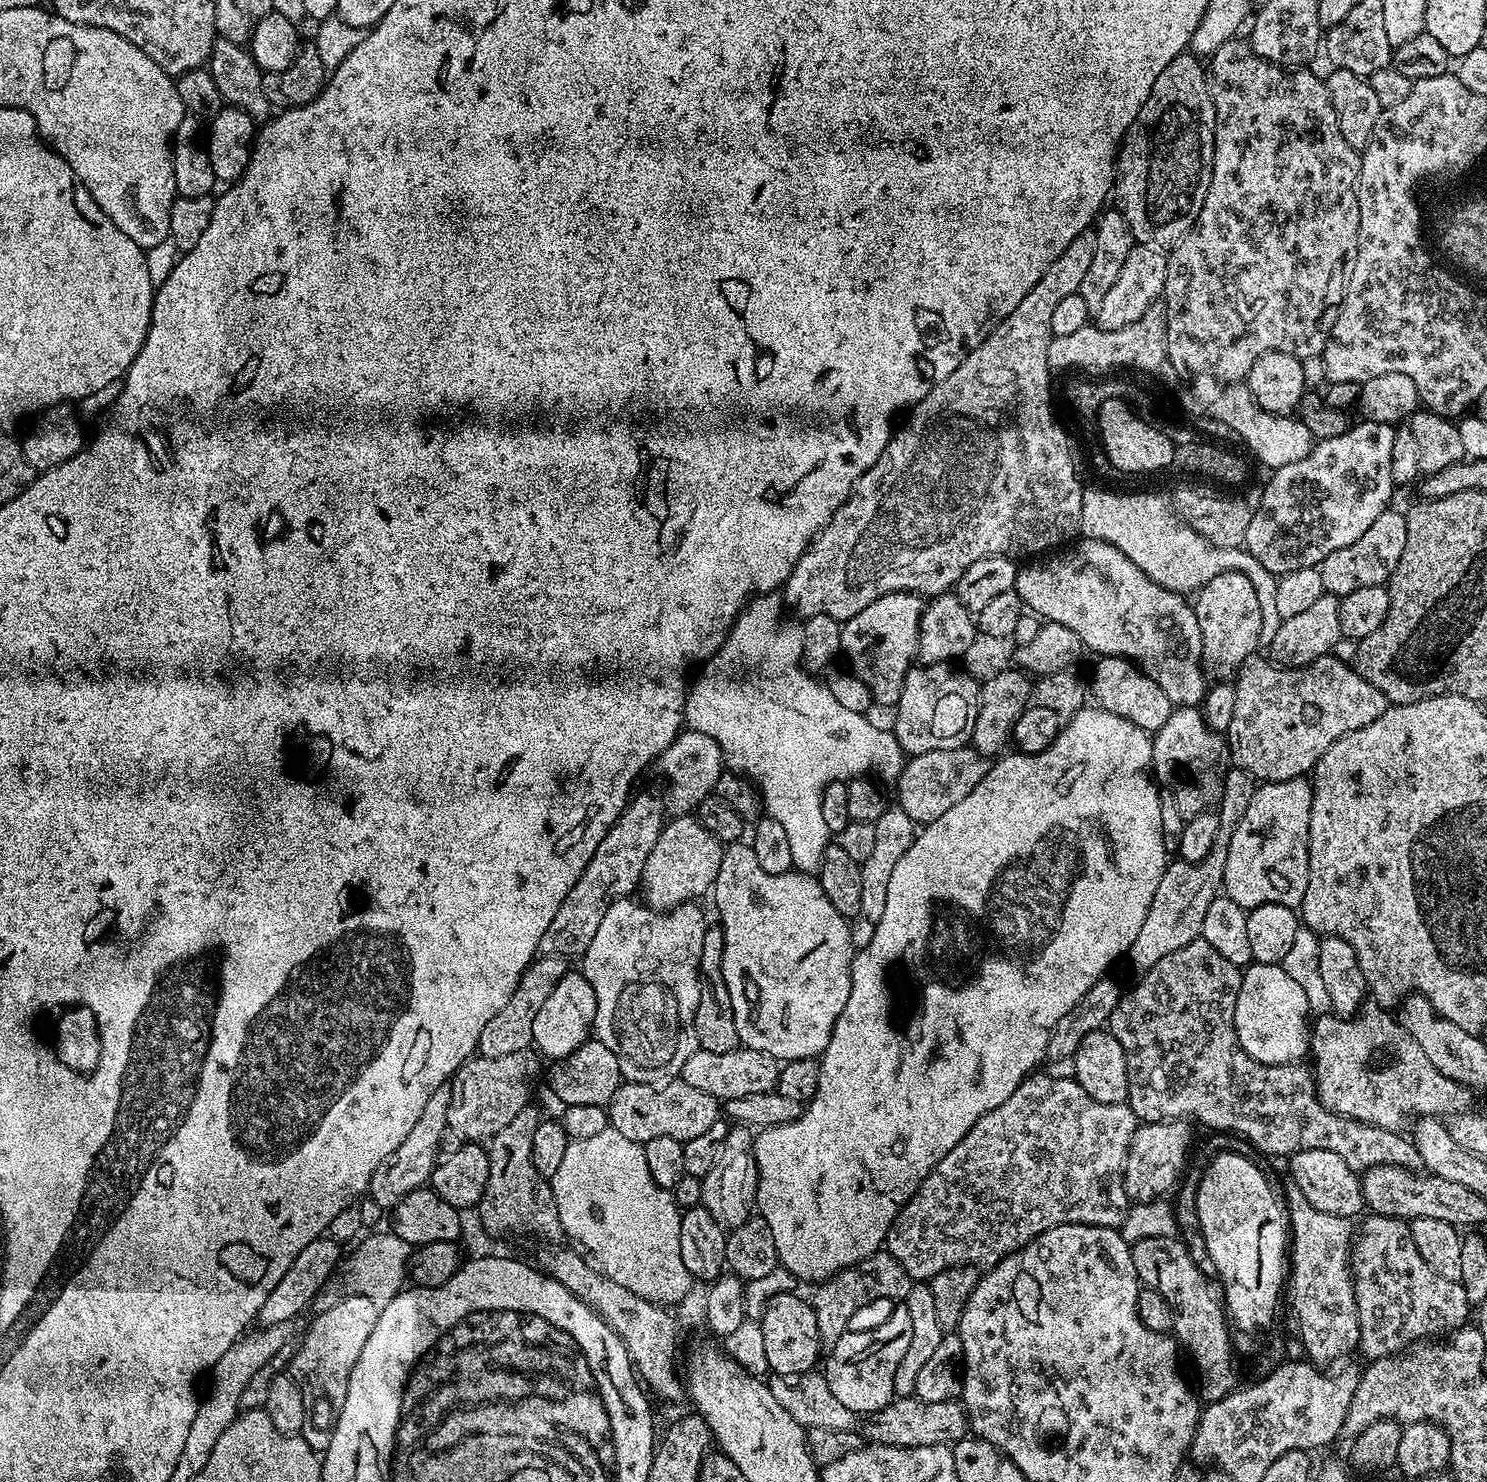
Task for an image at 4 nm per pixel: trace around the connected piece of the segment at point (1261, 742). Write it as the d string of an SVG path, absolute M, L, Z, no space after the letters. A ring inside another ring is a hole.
M1257 654L1246 658L1246 662L1236 672L1234 716L1226 733L1231 763L1249 772L1258 782L1273 784L1279 780L1307 777L1322 754L1326 754L1326 750L1330 750L1338 738L1354 730L1362 730L1362 726L1370 726L1370 722L1374 722L1374 718L1382 718L1390 706L1382 690L1370 686L1370 682L1359 676L1349 661L1347 664L1339 660L1336 654L1323 656L1300 668L1281 666L1267 655L1264 656Z

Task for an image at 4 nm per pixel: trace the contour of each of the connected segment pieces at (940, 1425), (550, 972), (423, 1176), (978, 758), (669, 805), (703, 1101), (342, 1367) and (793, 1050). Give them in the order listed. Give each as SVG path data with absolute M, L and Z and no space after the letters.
M915 1394L893 1399L891 1404L877 1412L867 1413L862 1432L873 1445L885 1444L891 1448L951 1445L969 1435L968 1411L959 1399L946 1402L922 1402Z
M537 955L528 965L528 969L521 974L514 994L510 994L510 1002L506 1002L506 1006L502 1006L502 1010L494 1014L494 1018L490 1018L487 1026L480 1028L482 1038L478 1049L479 1055L486 1058L502 1058L502 1054L514 1054L529 1047L534 1034L534 1018L542 1015L546 998L554 994L554 986L558 986L558 982L568 971L570 971L569 957Z
M448 1084L438 1086L434 1094L426 1101L426 1106L419 1116L418 1122L414 1122L414 1127L410 1129L410 1134L406 1134L406 1142L374 1170L372 1180L368 1184L368 1192L372 1200L380 1208L391 1210L406 1194L410 1194L418 1188L423 1188L431 1181L432 1172L435 1170L438 1157L441 1155L439 1143L441 1142L442 1130L448 1127L448 1111L450 1110L450 1098L452 1090Z
M971 746L962 748L951 748L950 750L930 750L926 754L918 754L911 757L900 771L900 777L894 781L898 807L910 814L910 818L916 821L917 825L923 826L932 824L950 806L956 806L982 782L987 774L989 761Z
M681 730L658 757L660 772L668 779L666 808L673 817L683 816L699 809L713 795L721 772L726 768L726 757L718 742L710 734Z
M668 1078L663 1082L624 1082L606 1105L608 1123L618 1134L626 1134L635 1144L650 1142L650 1138L678 1138L686 1141L706 1134L714 1122L721 1119L722 1104L706 1090L690 1086L682 1078Z
M351 1294L345 1297L345 1300L330 1305L325 1312L313 1318L304 1341L300 1345L297 1343L292 1353L290 1374L302 1390L304 1405L309 1408L299 1435L318 1454L323 1454L330 1446L332 1431L346 1402L346 1390L350 1386L354 1362L358 1362L358 1357L366 1347L366 1338L370 1338L380 1317L381 1305L370 1298Z
M737 842L725 847L722 866L718 866L718 878L714 885L716 908L720 911L719 927L724 930L724 953L722 954L722 978L726 982L726 990L730 990L730 1004L734 1010L735 1025L738 1026L738 1038L743 1047L765 1052L774 1059L787 1062L798 1058L816 1058L832 1041L832 1027L838 1022L842 1010L846 1006L846 998L850 998L852 989L852 958L854 949L851 942L849 921L838 910L822 890L819 879L815 875L793 870L786 874L766 874L762 866L758 866L758 858L754 858L751 843Z

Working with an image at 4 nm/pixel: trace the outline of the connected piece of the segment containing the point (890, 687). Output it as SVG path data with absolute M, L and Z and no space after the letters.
M891 592L870 602L866 610L858 610L854 618L843 621L840 630L843 655L848 655L856 671L855 679L869 687L877 705L894 706L900 701L904 679L918 656L916 647L924 606L925 601L915 592Z

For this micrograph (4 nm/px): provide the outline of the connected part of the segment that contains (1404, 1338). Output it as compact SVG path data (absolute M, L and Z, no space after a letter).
M1368 1219L1372 1220L1358 1228L1352 1245L1352 1285L1360 1323L1359 1351L1372 1360L1381 1360L1383 1356L1403 1353L1413 1342L1440 1338L1465 1327L1467 1320L1464 1319L1470 1316L1466 1290L1459 1279L1447 1280L1426 1264L1411 1237L1409 1221Z

